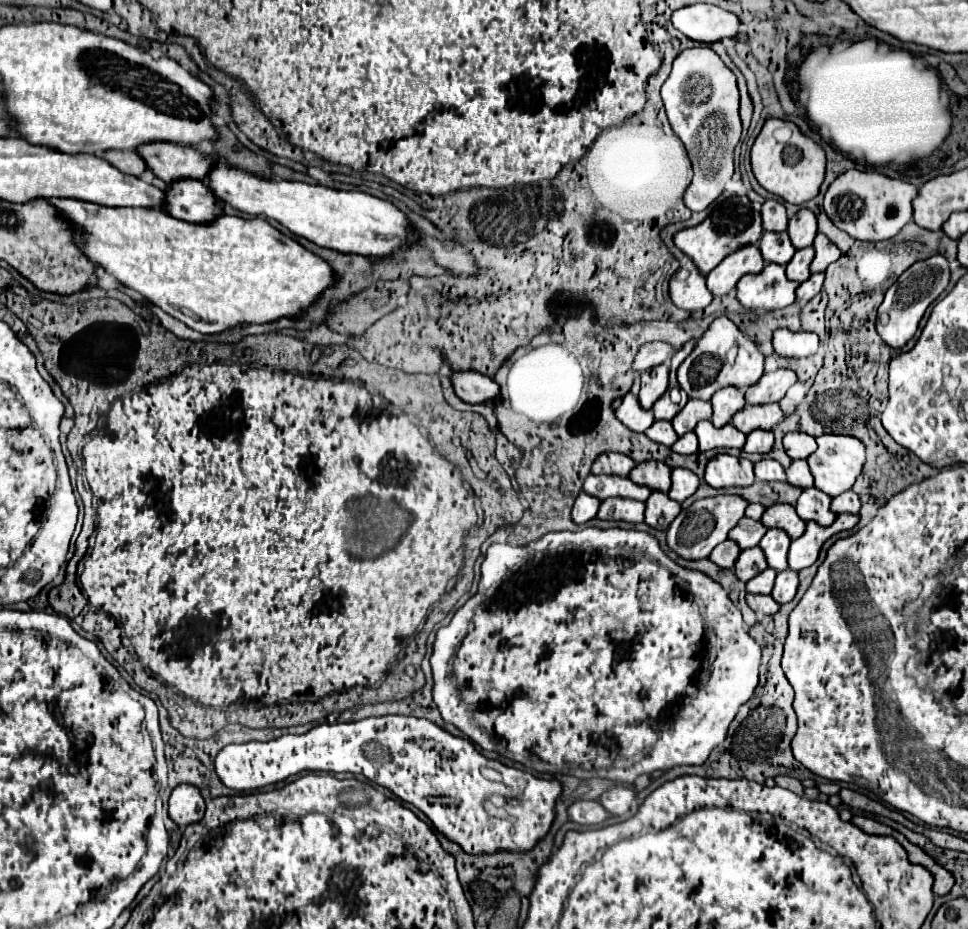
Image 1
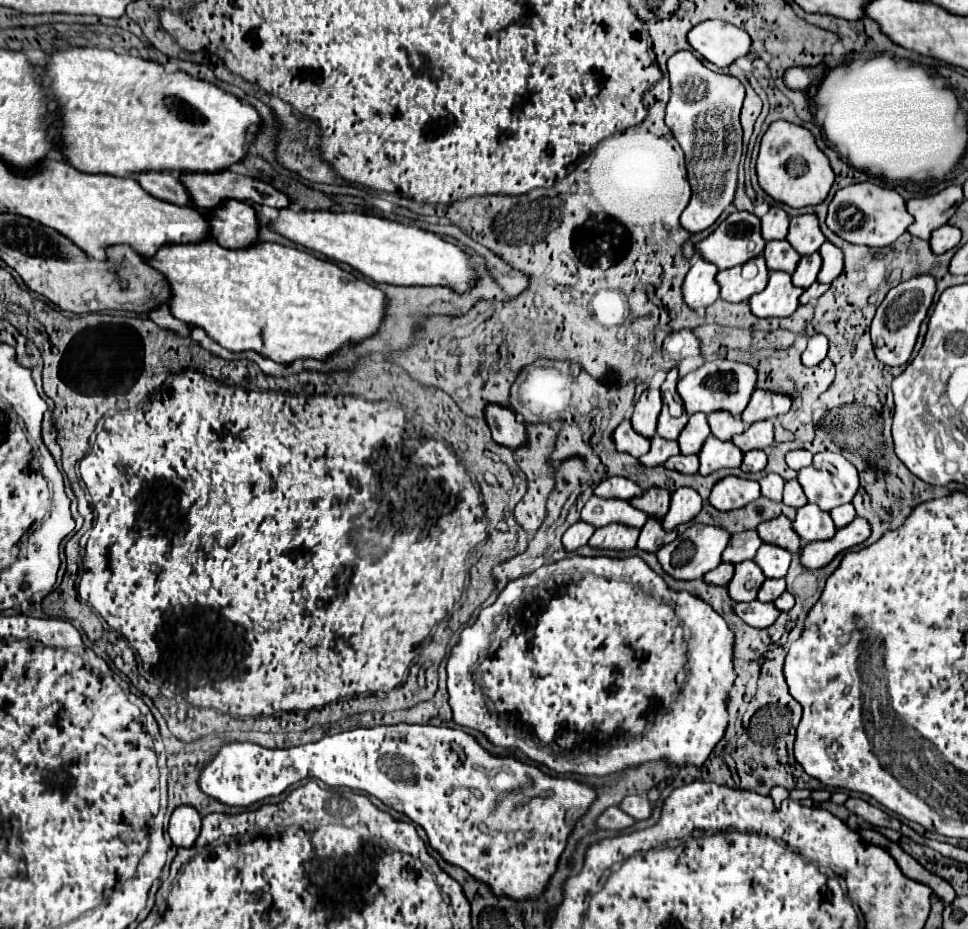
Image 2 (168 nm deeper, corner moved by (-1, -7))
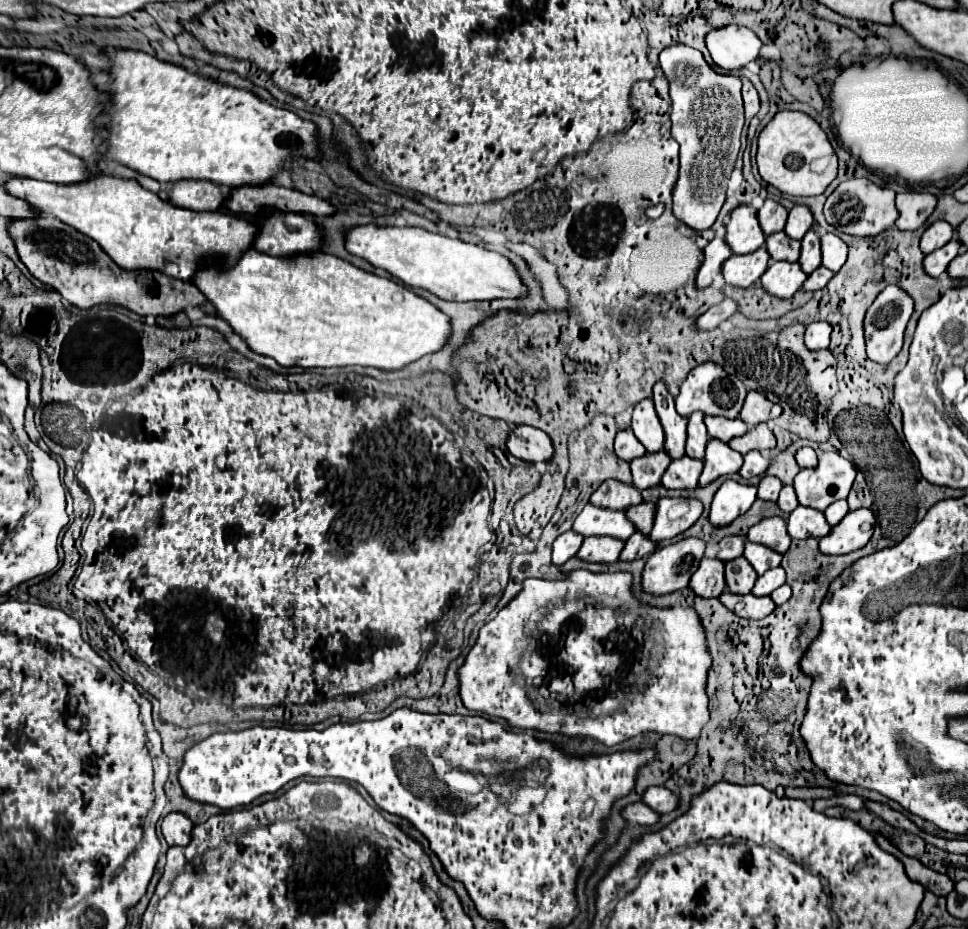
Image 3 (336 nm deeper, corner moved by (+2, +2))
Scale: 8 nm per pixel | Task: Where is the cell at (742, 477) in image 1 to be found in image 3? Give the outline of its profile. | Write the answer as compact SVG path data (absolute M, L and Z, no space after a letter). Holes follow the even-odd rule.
M726 480L716 492L710 508L710 522L716 528L728 526L740 514L744 514L756 500L756 488L738 484L736 480Z

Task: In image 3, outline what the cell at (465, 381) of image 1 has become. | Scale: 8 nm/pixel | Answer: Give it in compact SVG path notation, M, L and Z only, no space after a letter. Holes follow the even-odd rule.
M516 426L508 438L508 450L526 462L548 462L554 456L552 440L546 432L532 426Z

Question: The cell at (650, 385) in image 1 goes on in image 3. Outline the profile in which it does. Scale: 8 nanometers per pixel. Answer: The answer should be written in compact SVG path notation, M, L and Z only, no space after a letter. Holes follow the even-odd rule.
M650 398L642 400L640 404L634 406L632 432L644 444L648 454L660 452L664 448L664 430L662 430L658 416L656 416L654 402Z

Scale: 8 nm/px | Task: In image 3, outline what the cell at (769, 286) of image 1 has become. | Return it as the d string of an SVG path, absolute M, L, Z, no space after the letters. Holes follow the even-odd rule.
M774 262L762 276L762 286L766 292L778 298L792 298L802 284L806 282L808 274L800 268L798 262Z

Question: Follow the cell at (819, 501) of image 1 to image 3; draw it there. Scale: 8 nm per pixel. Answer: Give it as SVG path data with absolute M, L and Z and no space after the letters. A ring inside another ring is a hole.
M798 506L788 518L788 534L792 538L822 538L830 532L830 526L820 510Z

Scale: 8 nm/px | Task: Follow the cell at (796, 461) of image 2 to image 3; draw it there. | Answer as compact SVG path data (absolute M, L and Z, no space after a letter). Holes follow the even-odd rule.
M800 448L796 452L796 462L800 468L816 468L818 466L818 456L812 448Z

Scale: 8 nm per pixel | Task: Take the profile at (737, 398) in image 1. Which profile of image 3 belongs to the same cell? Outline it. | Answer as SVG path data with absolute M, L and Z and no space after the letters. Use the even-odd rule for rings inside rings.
M706 416L706 428L708 434L716 440L724 440L726 444L736 438L736 436L744 436L748 432L748 426L736 418L736 420L724 420L724 418L716 418L716 416Z

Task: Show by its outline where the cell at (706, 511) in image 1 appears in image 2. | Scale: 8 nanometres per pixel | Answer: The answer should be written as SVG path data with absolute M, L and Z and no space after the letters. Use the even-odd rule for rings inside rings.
M693 523L679 535L679 539L663 545L663 549L657 551L657 559L663 567L663 571L673 575L675 579L699 579L721 563L721 553L725 551L729 537L731 537L729 531L719 525Z

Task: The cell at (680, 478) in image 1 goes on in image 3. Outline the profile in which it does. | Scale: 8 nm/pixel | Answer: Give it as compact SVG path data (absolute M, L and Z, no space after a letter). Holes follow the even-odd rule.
M660 498L656 502L654 528L650 532L652 542L670 540L686 532L702 514L702 504L688 498Z

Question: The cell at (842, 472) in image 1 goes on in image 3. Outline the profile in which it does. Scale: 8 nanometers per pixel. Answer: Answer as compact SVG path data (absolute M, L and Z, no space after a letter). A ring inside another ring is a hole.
M824 452L816 468L800 470L794 478L794 490L802 506L826 510L832 502L848 498L856 470L852 462L836 452Z

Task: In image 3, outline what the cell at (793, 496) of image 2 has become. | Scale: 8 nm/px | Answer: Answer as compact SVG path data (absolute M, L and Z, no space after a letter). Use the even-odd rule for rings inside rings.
M784 486L776 504L778 504L778 508L780 508L782 512L790 514L790 512L798 506L798 498L796 498L796 494L794 494L794 488L792 488L792 486Z

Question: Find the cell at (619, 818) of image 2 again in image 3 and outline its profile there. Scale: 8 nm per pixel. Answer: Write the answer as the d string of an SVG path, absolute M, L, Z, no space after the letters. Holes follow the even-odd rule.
M636 802L636 804L630 804L622 816L632 822L632 824L640 824L640 826L654 826L658 820L660 820L660 814L654 812L648 804L644 802Z

